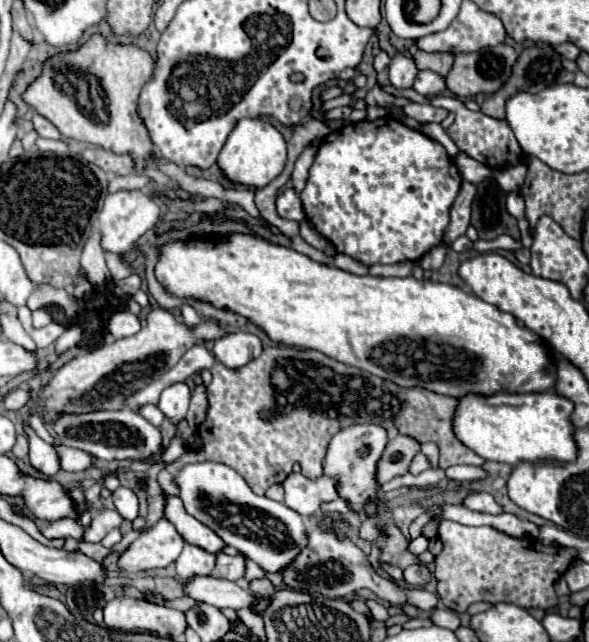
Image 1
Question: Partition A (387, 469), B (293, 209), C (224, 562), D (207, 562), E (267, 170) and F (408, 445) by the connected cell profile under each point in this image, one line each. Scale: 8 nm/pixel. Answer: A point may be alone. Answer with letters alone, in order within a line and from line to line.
A F
B
C
D
E

